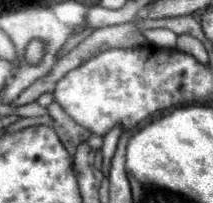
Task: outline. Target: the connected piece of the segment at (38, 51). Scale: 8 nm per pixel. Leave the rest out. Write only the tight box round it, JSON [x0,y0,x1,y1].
[25,38,47,64]

